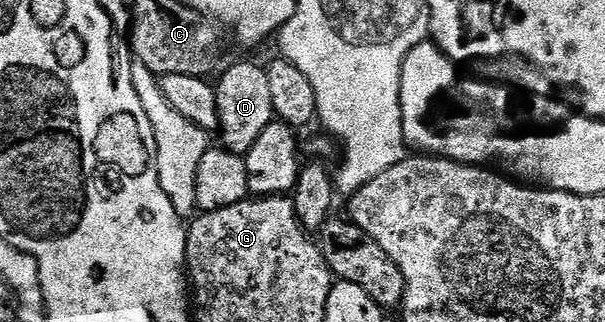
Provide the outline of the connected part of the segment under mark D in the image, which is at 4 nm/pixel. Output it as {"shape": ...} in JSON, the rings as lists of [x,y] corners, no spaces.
{"shape":[[[238,62],[235,66],[224,70],[217,75],[218,82],[216,81],[214,86],[218,109],[217,133],[222,134],[220,142],[227,150],[245,156],[252,148],[252,144],[256,144],[260,132],[264,132],[264,128],[268,128],[268,124],[275,121],[272,88],[268,85],[265,65],[257,66],[254,62]]]}

